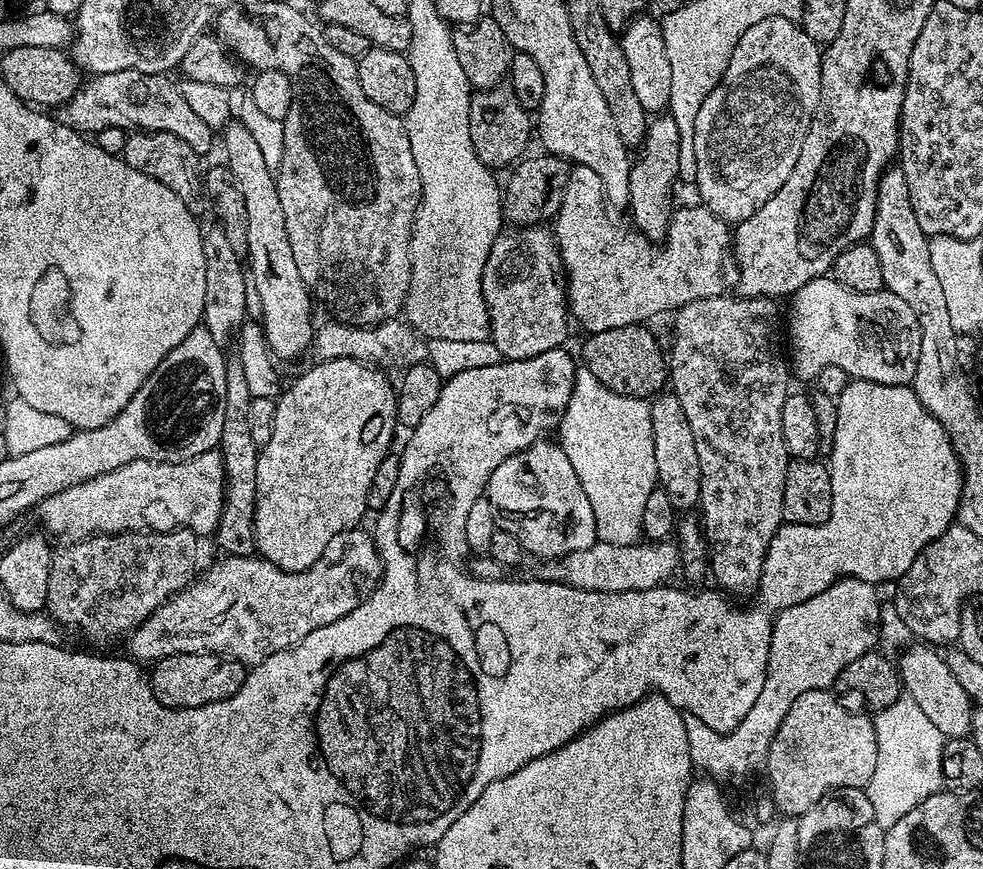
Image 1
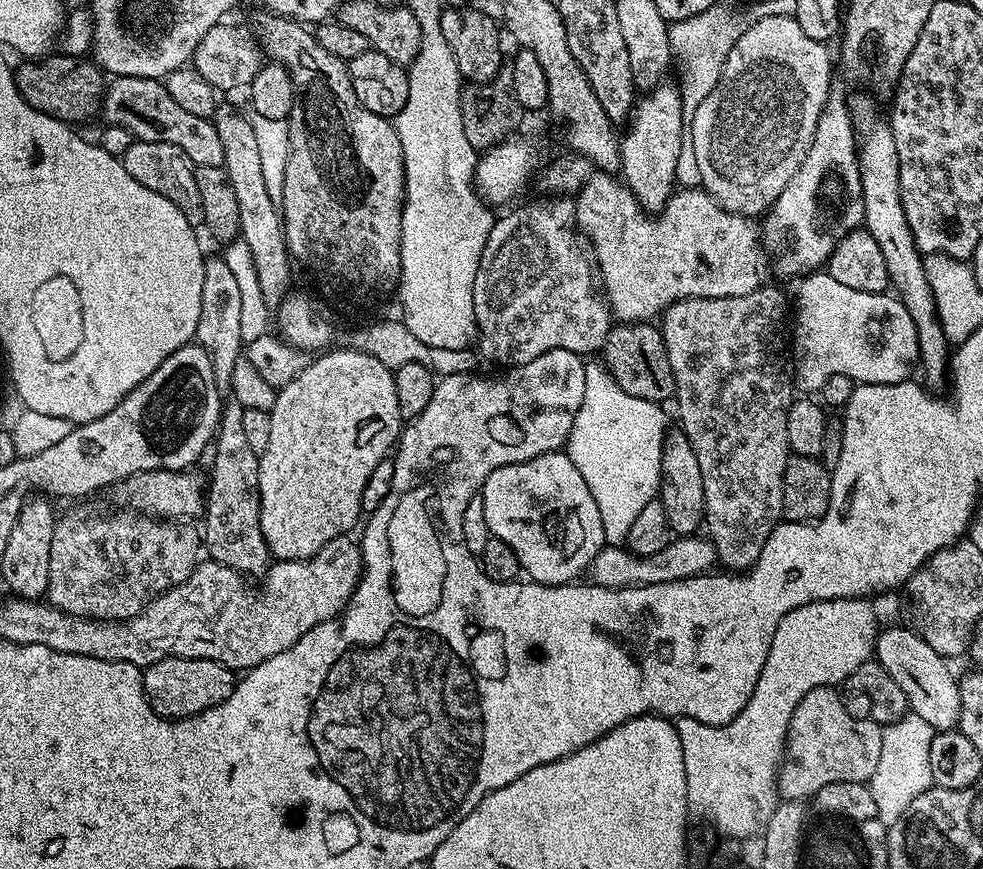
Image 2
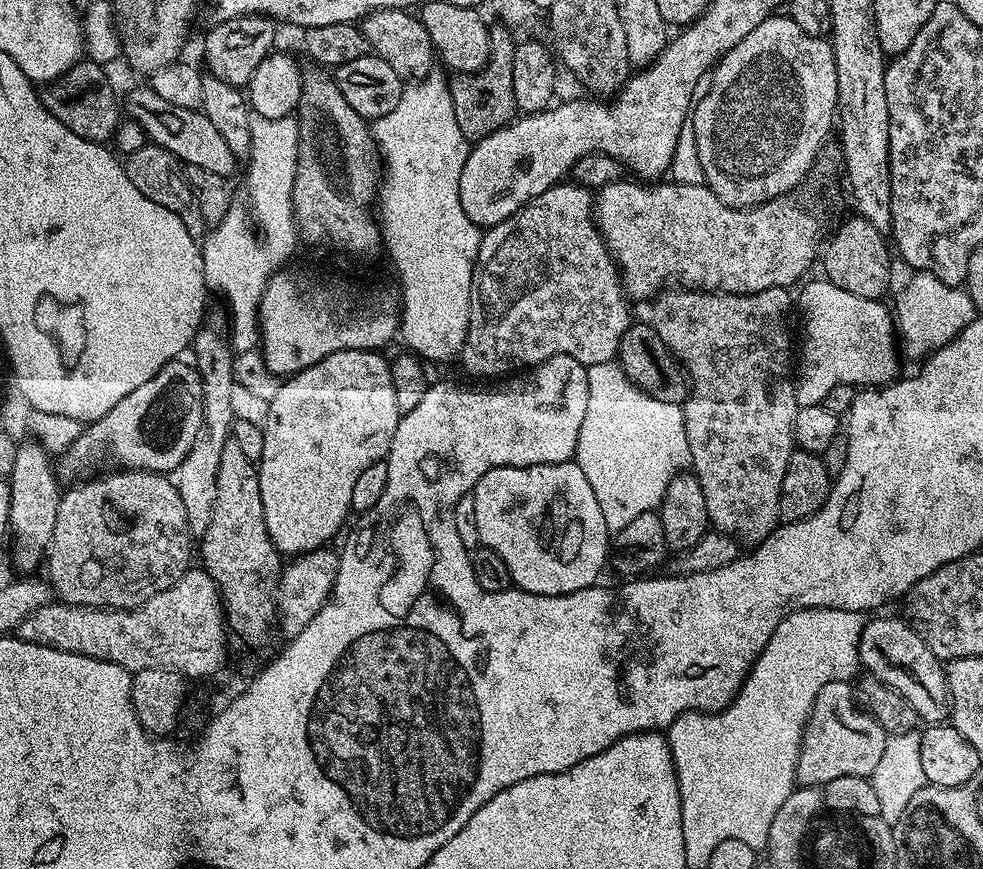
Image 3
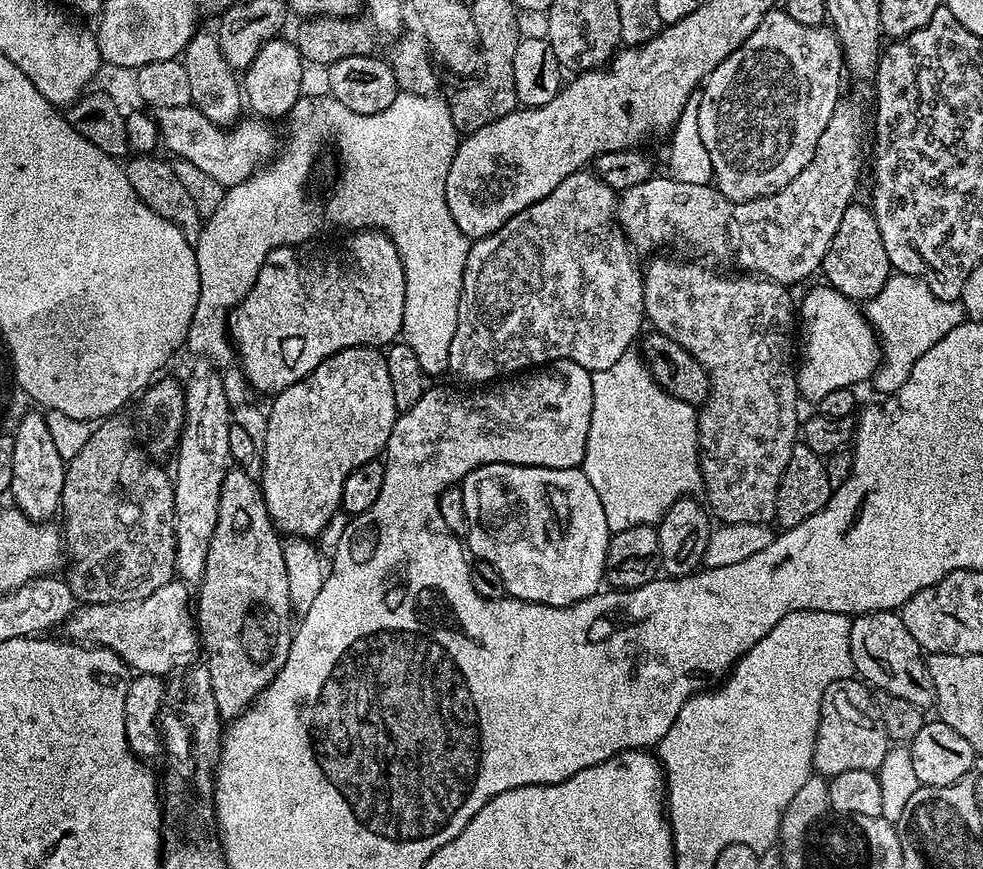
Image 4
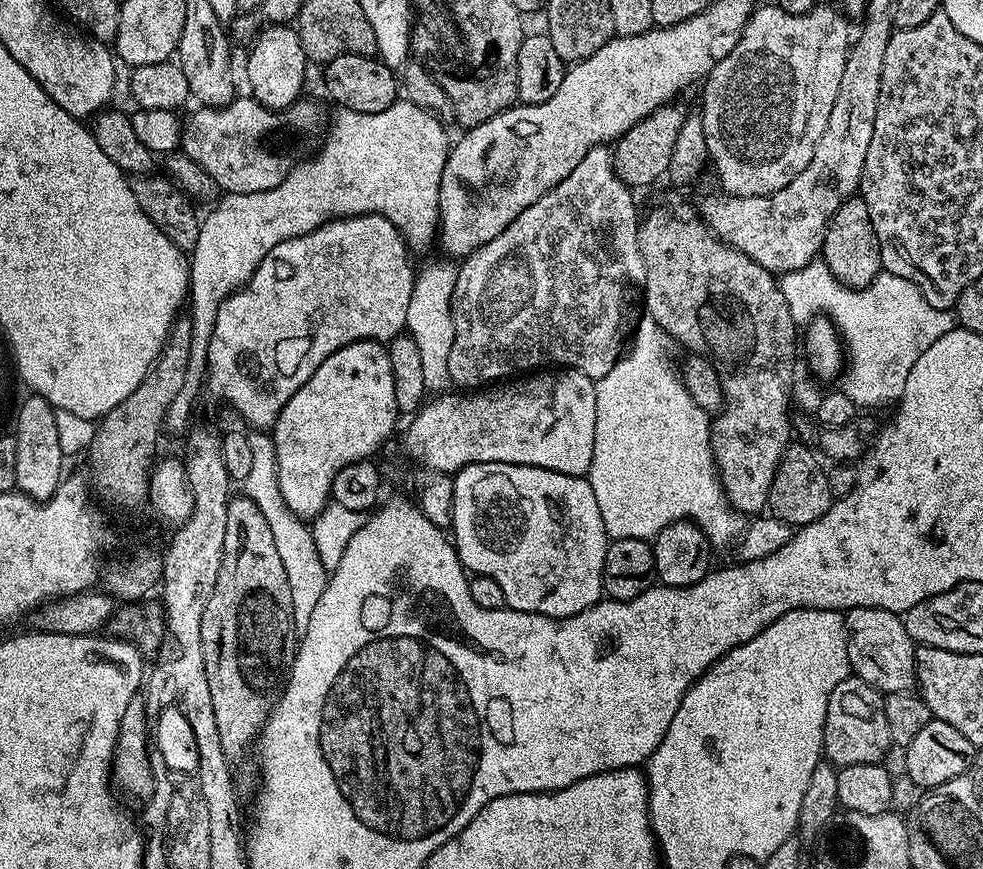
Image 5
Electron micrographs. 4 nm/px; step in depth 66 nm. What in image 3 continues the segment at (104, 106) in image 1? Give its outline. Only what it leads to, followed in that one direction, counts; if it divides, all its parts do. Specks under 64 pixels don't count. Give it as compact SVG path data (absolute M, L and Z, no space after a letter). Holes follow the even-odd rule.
M143 86L129 94L128 104L126 100L126 116L127 119L138 122L138 126L142 126L145 137L151 143L170 150L176 155L176 159L184 164L202 166L202 170L210 170L214 174L227 177L233 175L232 171L238 164L238 158L230 150L230 146L226 146L222 134L214 130L210 118L206 118L203 111L174 106L156 94L152 87Z

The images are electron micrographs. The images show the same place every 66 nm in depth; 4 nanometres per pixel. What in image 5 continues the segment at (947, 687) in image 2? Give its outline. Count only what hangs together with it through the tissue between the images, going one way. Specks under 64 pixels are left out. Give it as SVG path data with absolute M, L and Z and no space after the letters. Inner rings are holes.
M849 608L844 616L848 632L849 666L859 680L864 680L881 694L910 692L917 687L917 645L906 634L903 619L881 608Z

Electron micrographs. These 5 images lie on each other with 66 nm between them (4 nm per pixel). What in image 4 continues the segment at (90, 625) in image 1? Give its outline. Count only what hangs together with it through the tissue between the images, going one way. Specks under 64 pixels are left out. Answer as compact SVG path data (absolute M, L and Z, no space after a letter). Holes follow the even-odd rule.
M124 414L107 417L93 427L86 446L74 454L72 460L67 461L64 469L64 485L60 495L60 512L64 516L62 523L62 544L66 549L66 560L72 565L68 568L66 579L70 590L76 595L81 605L85 604L109 604L110 602L136 602L142 598L150 598L154 590L166 586L176 576L176 507L174 506L173 477L168 476L159 468L157 461L144 451L133 421L124 417Z

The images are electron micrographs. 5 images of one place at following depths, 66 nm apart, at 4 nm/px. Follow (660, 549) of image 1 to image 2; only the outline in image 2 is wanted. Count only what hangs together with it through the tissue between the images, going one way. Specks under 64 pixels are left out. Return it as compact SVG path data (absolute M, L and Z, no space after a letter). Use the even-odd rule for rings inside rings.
M704 534L676 536L658 554L635 556L624 546L606 546L594 558L590 569L591 579L603 588L637 588L658 582L678 582L691 576L702 576L717 567L716 548Z

